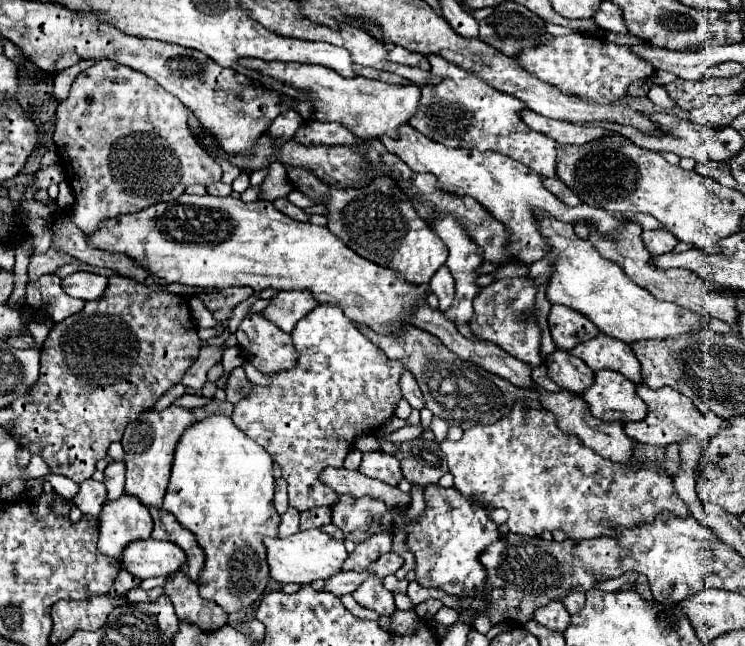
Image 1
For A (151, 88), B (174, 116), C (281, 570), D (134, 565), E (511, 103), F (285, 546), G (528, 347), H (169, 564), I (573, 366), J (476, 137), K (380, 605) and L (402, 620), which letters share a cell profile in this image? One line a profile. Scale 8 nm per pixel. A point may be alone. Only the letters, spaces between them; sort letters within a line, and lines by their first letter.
A B
C F
D H
E J
G
I
K
L

